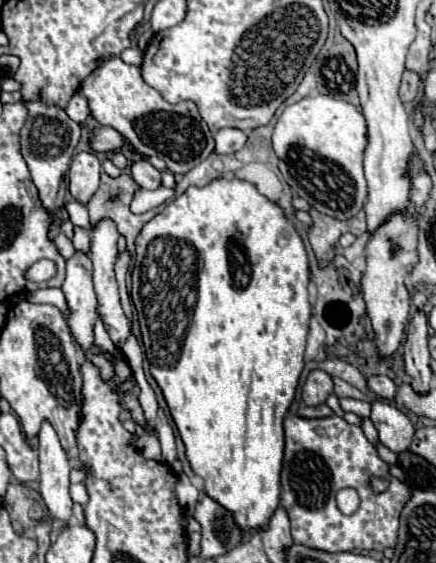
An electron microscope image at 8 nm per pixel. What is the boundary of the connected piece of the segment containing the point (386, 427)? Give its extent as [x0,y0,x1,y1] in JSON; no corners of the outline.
[370,401,414,453]

